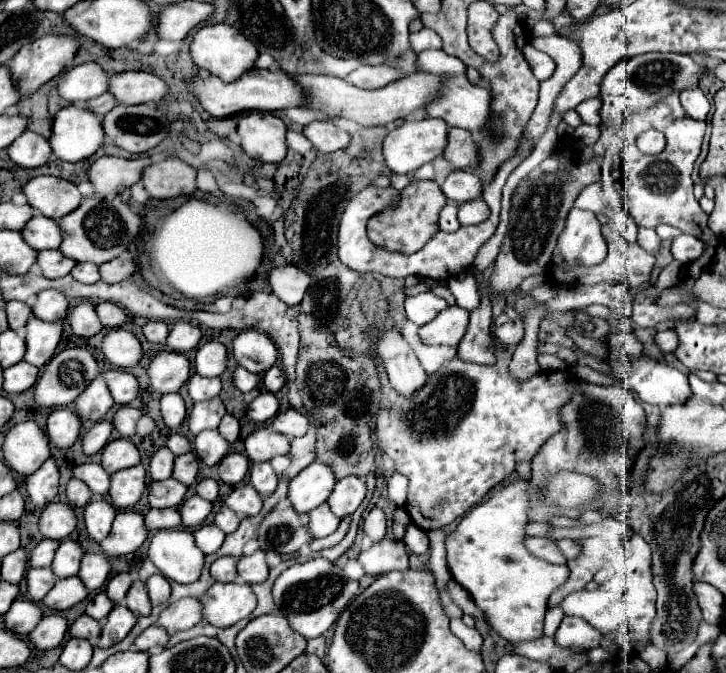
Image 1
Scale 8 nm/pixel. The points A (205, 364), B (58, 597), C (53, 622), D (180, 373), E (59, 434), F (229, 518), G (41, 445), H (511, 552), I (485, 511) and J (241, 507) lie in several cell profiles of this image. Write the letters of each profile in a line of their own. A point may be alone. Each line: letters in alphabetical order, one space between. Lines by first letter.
A
B
C
D
E
F
G
H I
J

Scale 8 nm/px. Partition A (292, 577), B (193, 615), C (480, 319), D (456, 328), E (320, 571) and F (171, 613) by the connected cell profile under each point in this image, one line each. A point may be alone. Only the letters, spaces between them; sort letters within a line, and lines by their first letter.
A E
B F
C
D

